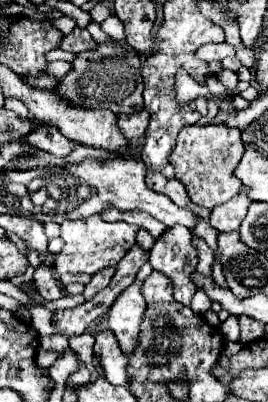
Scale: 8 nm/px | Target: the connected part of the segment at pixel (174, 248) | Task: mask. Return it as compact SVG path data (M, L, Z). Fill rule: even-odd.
M176 225L166 235L164 241L156 241L150 251L150 267L164 273L172 281L174 301L190 307L190 299L196 293L192 281L188 281L188 269L196 269L198 251L192 247L192 233Z

